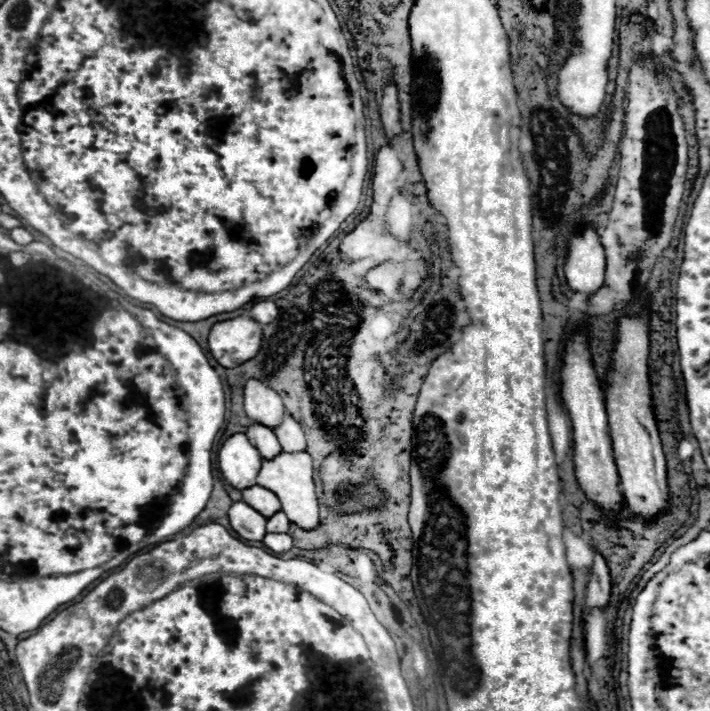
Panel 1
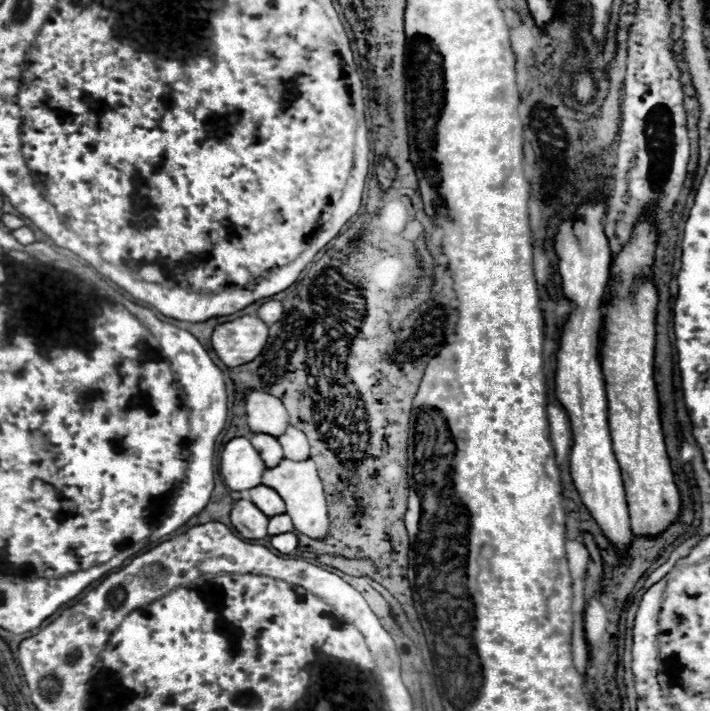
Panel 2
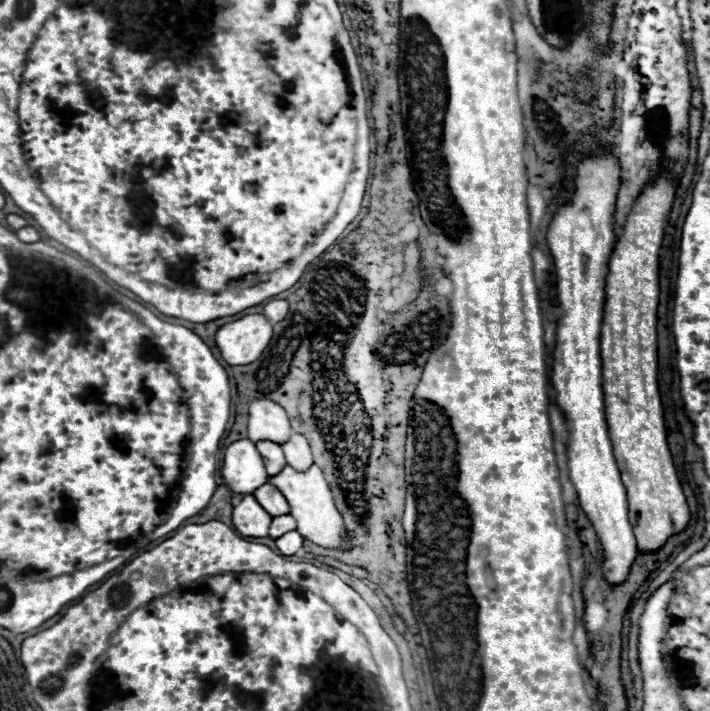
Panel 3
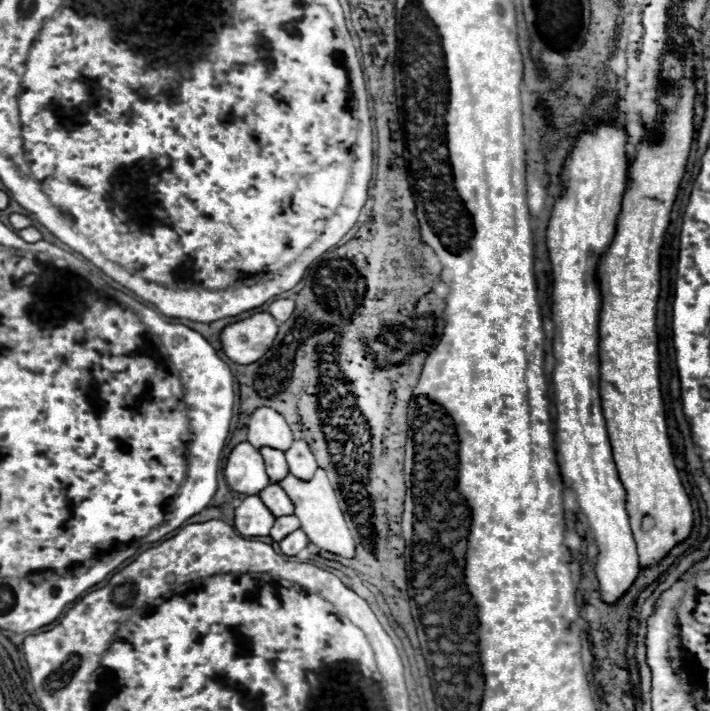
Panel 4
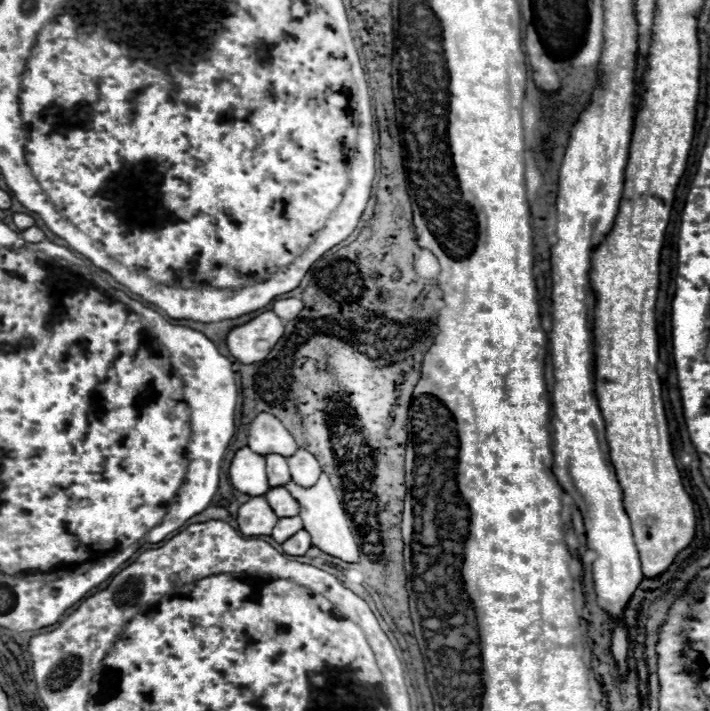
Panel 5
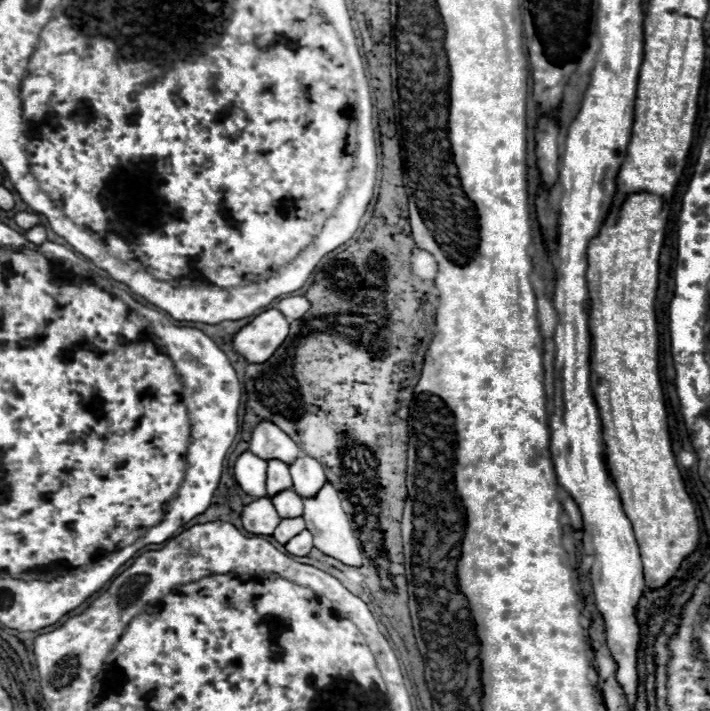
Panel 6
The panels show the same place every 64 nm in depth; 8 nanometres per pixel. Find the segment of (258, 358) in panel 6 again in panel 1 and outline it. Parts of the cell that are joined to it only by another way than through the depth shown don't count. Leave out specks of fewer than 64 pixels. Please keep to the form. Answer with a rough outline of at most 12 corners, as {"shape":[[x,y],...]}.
{"shape":[[238,316],[216,322],[208,350],[224,368],[254,358],[262,326]]}

